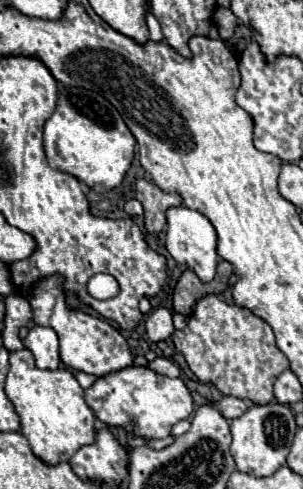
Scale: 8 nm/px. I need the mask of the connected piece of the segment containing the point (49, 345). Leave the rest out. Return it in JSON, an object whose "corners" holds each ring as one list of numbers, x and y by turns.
{"corners":[[34,325,24,339,24,347,28,347,34,353,36,367,40,369,58,369,60,367,60,347,58,347,58,335,52,327]]}

